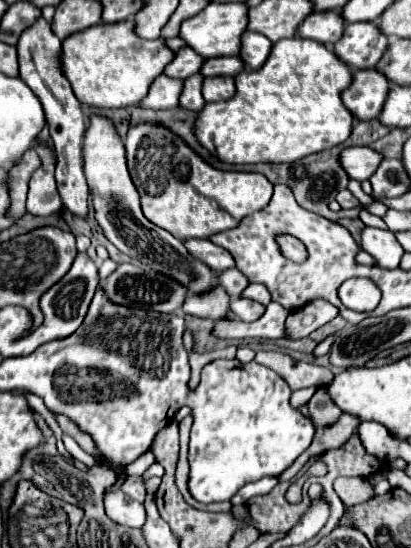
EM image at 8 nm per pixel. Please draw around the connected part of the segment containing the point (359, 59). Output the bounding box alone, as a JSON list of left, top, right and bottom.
[334,23,388,69]

